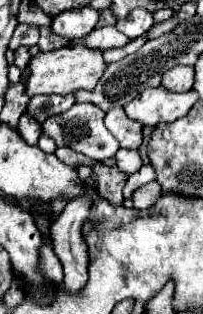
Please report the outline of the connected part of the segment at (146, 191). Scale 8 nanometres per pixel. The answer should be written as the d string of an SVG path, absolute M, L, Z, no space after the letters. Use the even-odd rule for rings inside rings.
M154 180L140 188L132 194L134 207L144 210L152 207L161 194L160 184Z

